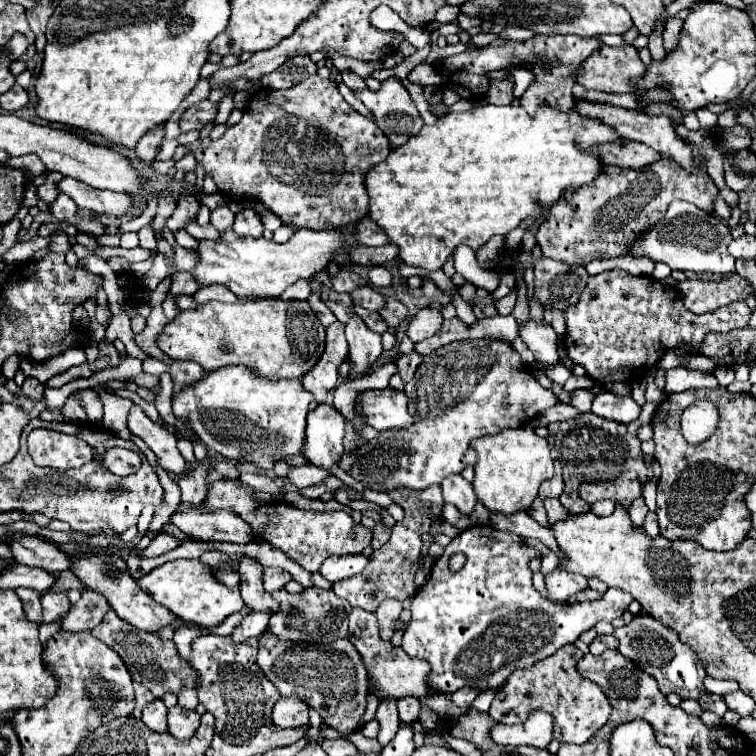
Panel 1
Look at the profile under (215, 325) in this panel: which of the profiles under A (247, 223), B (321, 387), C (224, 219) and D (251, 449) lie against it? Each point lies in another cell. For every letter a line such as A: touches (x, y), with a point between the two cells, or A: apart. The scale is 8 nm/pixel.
A: apart
B: touches (320, 354)
C: apart
D: touches (254, 371)

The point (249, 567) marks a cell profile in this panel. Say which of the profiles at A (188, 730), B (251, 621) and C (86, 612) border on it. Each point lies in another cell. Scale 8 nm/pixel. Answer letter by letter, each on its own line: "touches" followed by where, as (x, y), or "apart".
A: apart
B: touches (261, 611)
C: apart

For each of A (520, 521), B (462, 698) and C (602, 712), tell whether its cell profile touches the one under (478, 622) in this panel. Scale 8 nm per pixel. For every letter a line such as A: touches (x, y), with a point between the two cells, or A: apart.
A: touches (508, 531)
B: touches (465, 687)
C: touches (535, 661)

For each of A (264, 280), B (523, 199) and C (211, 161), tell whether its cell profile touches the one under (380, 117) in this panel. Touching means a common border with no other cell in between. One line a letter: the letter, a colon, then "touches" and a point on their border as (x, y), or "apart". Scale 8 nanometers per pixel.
A: apart
B: touches (409, 137)
C: touches (382, 132)

